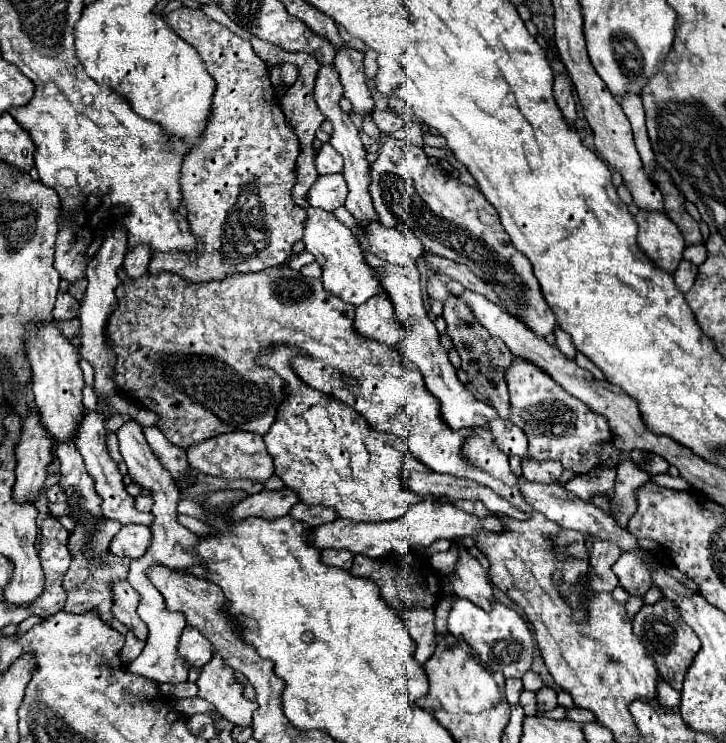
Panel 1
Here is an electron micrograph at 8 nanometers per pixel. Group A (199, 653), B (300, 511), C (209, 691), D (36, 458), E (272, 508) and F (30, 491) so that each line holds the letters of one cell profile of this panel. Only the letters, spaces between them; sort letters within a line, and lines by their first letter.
A
B
C
D F
E

